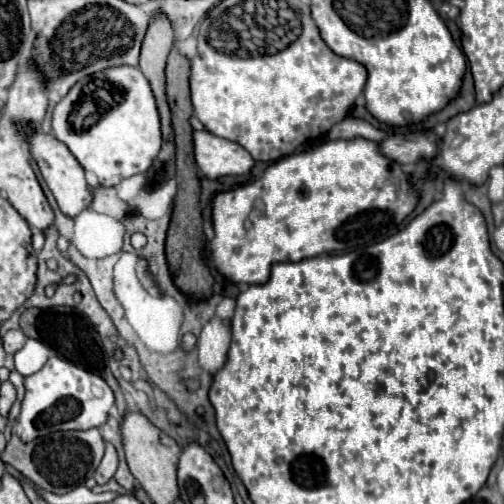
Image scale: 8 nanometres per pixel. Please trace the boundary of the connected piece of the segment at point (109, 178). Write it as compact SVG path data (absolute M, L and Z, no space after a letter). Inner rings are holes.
M133 66L105 68L93 76L79 80L53 110L53 134L57 140L67 144L69 152L85 170L91 170L99 178L101 186L117 186L121 180L131 178L137 172L145 172L157 158L163 142L157 102L151 84L143 76L143 72Z

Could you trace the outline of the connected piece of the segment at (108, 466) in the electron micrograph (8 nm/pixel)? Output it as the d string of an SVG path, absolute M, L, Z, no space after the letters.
M105 442L105 454L101 458L101 464L95 470L97 484L105 484L109 478L113 478L115 470L117 470L117 452L111 442Z

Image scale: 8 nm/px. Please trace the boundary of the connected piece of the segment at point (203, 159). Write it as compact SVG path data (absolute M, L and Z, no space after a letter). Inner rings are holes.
M193 132L195 160L205 178L245 176L255 166L251 154L235 142L213 136L211 132Z

